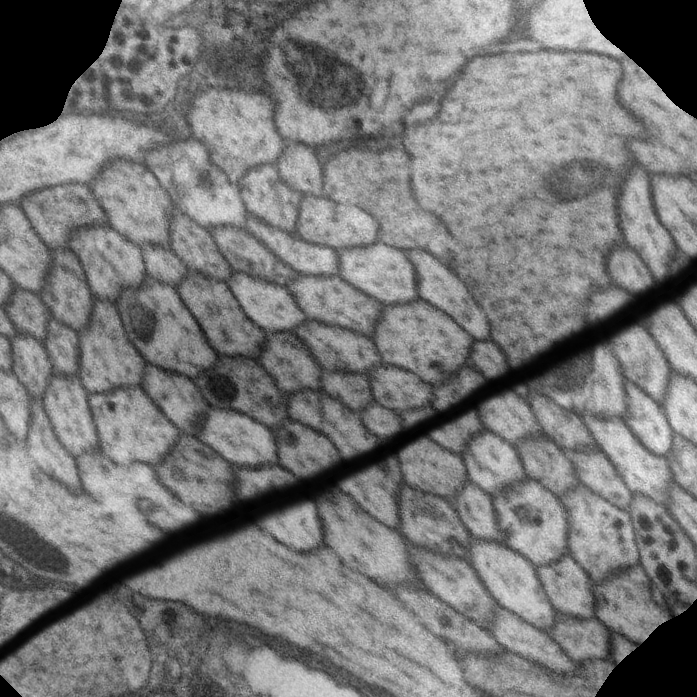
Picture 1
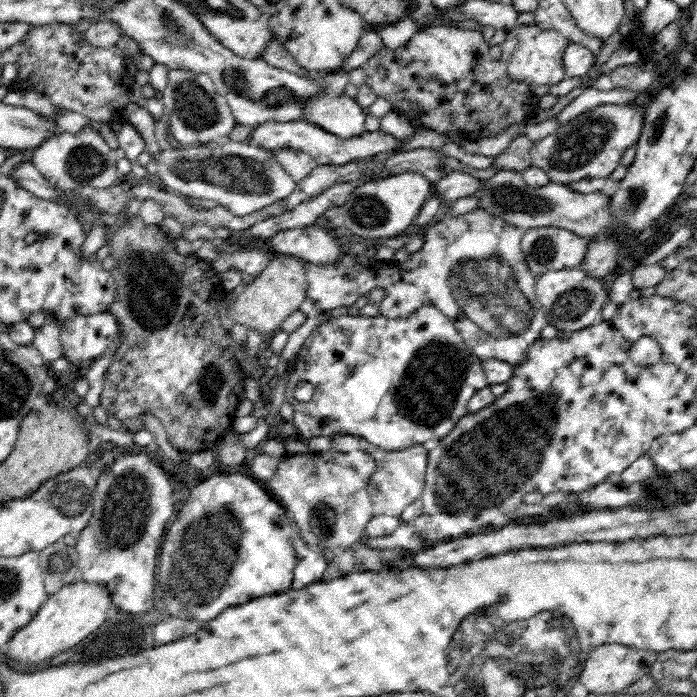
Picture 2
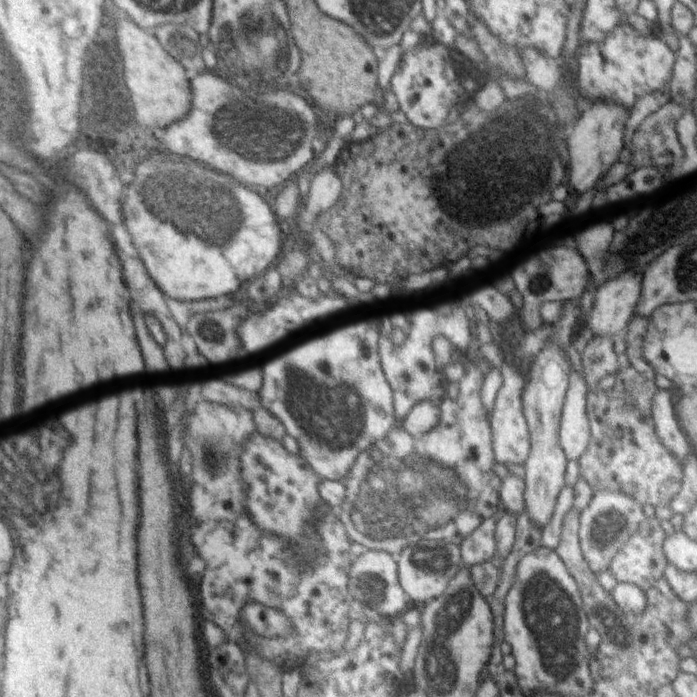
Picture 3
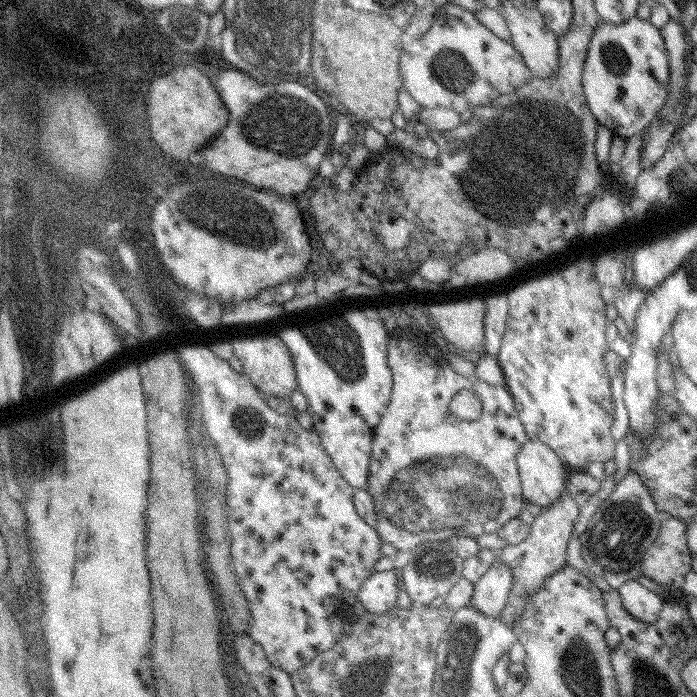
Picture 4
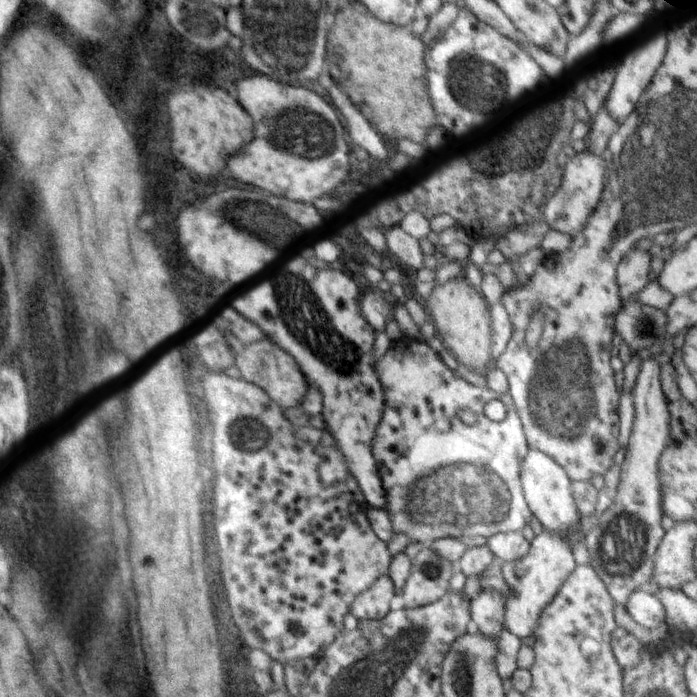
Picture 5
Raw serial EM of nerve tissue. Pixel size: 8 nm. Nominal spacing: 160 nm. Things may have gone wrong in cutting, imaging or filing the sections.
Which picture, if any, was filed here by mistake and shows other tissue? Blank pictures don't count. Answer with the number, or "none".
1

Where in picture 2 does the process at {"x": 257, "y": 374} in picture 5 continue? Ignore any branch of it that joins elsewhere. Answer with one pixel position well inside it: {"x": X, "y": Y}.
{"x": 399, "y": 479}

